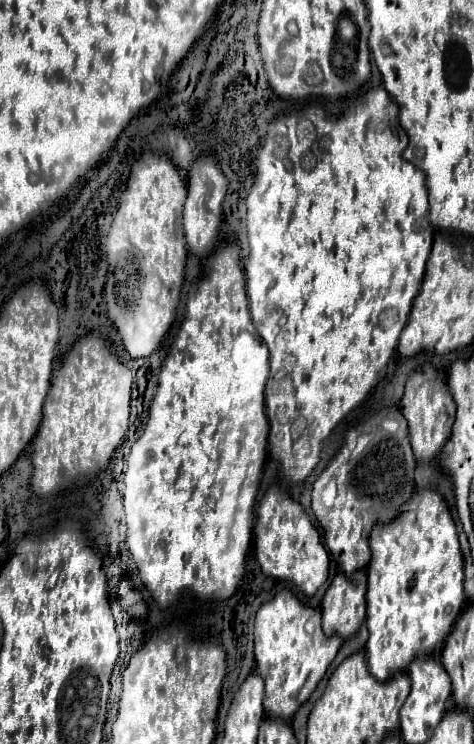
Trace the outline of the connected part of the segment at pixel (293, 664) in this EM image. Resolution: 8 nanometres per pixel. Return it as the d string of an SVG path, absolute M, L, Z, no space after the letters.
M281 590L275 598L265 602L255 616L255 672L265 680L265 714L269 718L281 718L291 722L301 704L309 700L317 684L325 676L329 664L337 656L343 640L339 636L325 636L321 630L321 612L301 604L295 594Z

